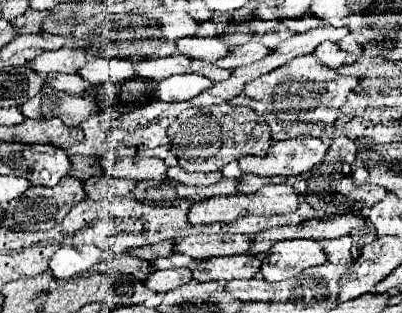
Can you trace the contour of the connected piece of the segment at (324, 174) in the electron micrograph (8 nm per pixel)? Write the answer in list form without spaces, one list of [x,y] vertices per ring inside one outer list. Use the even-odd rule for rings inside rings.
[[[337,155],[337,161],[329,161],[329,165],[319,163],[315,165],[311,171],[303,173],[297,177],[297,193],[313,207],[313,209],[323,209],[327,215],[343,215],[343,213],[355,213],[363,207],[373,207],[375,203],[379,203],[385,197],[385,189],[377,187],[377,185],[355,185],[355,181],[351,179],[349,171],[343,171],[343,165],[339,163],[341,155]]]

